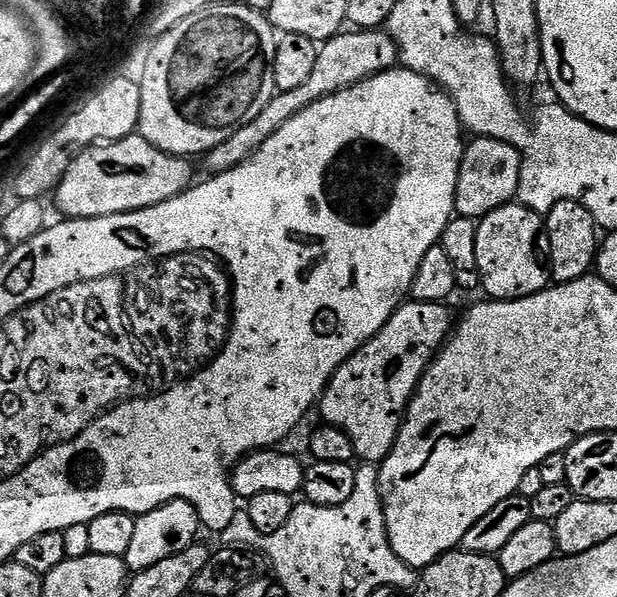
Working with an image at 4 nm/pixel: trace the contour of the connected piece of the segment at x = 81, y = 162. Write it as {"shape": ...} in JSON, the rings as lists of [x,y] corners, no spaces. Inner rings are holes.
{"shape":[[[131,135],[120,141],[91,145],[77,154],[54,192],[56,205],[68,219],[109,217],[154,207],[174,199],[194,185],[193,162],[186,157],[164,153],[145,137]]]}

